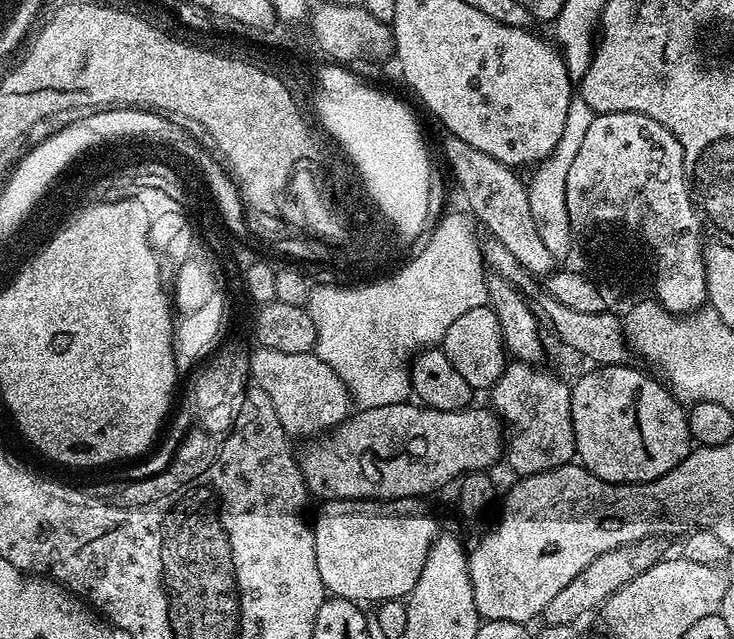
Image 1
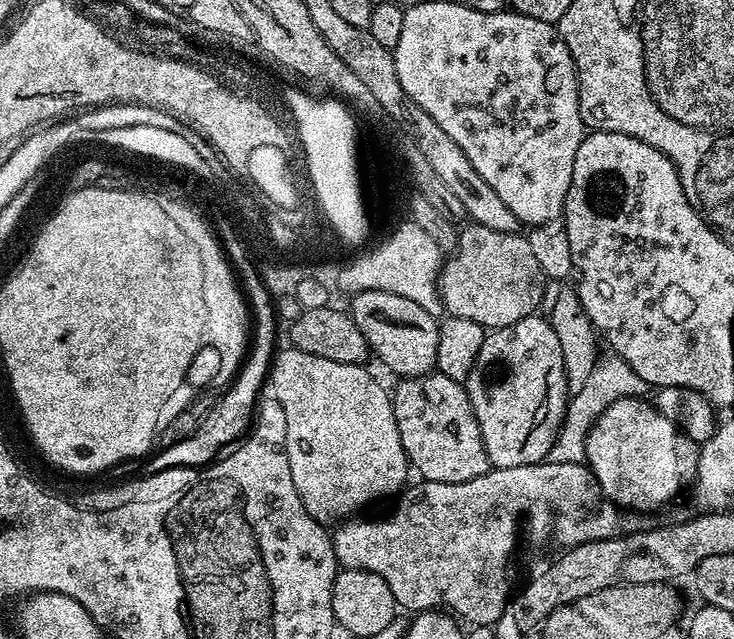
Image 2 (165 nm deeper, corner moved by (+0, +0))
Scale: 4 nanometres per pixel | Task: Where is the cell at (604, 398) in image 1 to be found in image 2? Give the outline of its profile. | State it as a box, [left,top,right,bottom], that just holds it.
[585,396,700,514]

